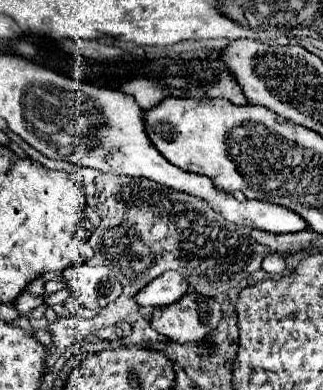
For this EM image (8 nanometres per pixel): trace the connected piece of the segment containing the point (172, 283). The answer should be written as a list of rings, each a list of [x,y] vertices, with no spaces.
[[[164,272],[164,276],[158,276],[136,294],[136,302],[140,306],[164,308],[178,302],[186,292],[188,282],[180,276],[180,272]]]

